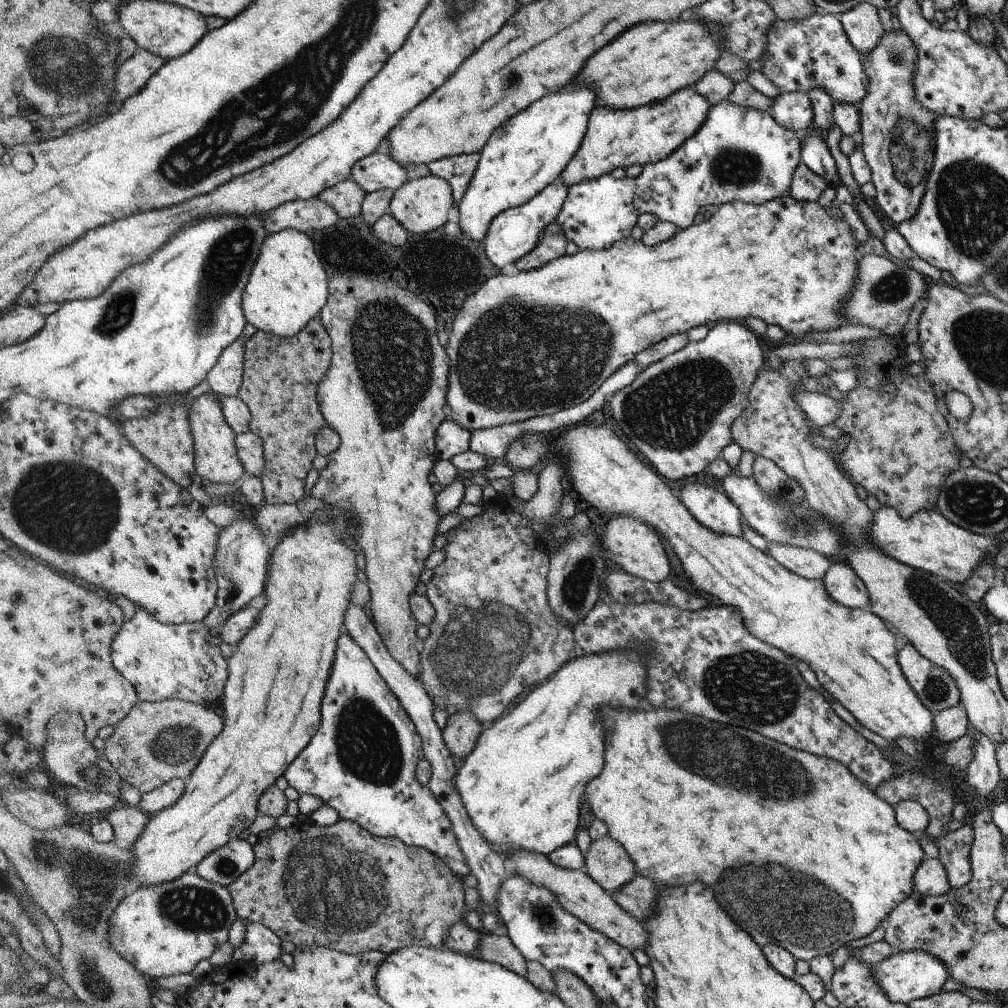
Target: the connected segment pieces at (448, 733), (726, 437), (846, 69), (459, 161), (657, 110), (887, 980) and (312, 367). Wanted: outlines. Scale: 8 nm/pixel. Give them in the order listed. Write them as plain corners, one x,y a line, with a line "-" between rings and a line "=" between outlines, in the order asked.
468,709
448,716
442,734
452,756
468,757
476,748
484,727
=
720,321
711,326
704,340
688,343
684,348
665,356
640,370
632,384
609,399
613,418
620,424
626,440
636,452
654,466
654,470
670,480
690,478
707,470
720,456
720,450
732,443
733,422
745,413
749,392
764,362
758,338
738,321
=
814,13
800,20
784,20
776,18
770,34
768,34
769,48
763,50
761,58
761,72
778,88
780,93
810,92
814,89
824,89
838,103
856,104
861,102
866,94
868,77
865,75
862,56
857,47
849,41
845,30
842,30
841,20
836,20
830,13
=
470,153
444,157
427,164
432,175
438,175
440,178
446,179
450,186
453,186
455,208
462,202
480,160
480,153
=
680,89
676,93
672,93
664,101
654,104
641,106
635,109
608,109
606,107
594,108
590,114
588,130
585,134
580,148
577,150
576,156
572,158
564,172
560,176
562,183
568,188
580,184
582,181
589,181
600,178
604,175
610,175
615,168
623,168
626,170
632,165
648,165
657,163
662,159
668,158
676,149
680,149
690,137
697,133
702,124
706,122
708,114
710,114
712,106
708,99
698,91
688,89
=
904,951
892,953
888,958
873,964
876,978
881,984
881,989
895,1003
906,1003
938,994
942,991
944,982
950,978
946,962
926,951
=
319,318
310,321
300,333
291,337
279,337
258,329
245,340
243,379
237,396
250,409
250,431
261,435
264,440
265,469
260,477
265,504
299,504
304,496
306,474
312,468
312,460
316,459
314,438
327,426
320,409
319,389
320,382
325,380
332,367
332,358
332,339

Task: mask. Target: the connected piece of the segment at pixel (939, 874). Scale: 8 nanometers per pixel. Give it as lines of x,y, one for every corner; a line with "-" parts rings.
928,856
921,862
921,868
917,870
914,888
914,891
923,895
935,897
942,896
952,889
944,865
938,859
931,859

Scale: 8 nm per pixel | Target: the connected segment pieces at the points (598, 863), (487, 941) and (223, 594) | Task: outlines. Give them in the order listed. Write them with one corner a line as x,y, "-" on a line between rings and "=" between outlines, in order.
609,834
592,840
586,852
585,864
585,872
610,894
614,894
636,877
636,863
622,843
=
504,931
481,933
479,949
480,956
485,961
501,964
522,976
528,973
525,955
514,946
512,939
=
248,518
240,520
221,532
217,552
217,575
219,580
219,599
216,610
209,614
205,622
209,628
222,626
229,621
235,613
248,606
252,598
262,594
264,590
264,578
268,572
269,558
273,542
266,537
259,527

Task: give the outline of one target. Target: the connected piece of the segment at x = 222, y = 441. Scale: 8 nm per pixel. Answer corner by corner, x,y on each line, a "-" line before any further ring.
214,390
194,400
191,408
192,428
196,438
196,462
199,475
217,483
232,484
246,475
244,464
237,455
236,432
230,426
219,393

